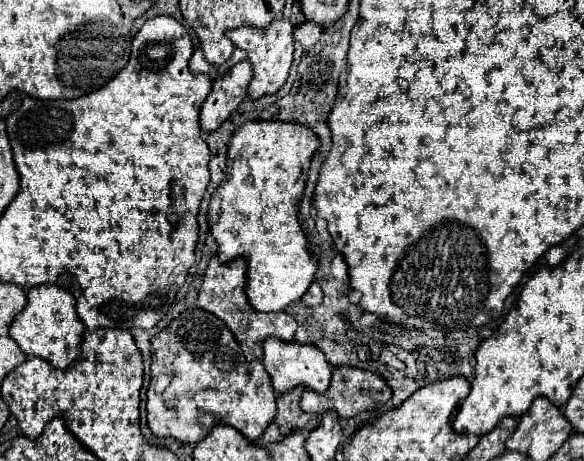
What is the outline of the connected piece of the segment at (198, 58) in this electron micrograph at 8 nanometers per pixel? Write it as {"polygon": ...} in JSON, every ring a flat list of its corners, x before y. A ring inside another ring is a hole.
{"polygon":[[201,47,195,49,195,53,193,53,191,61,189,61,189,69,191,69,193,73,207,73,207,75,211,75,213,79,219,77,219,67,215,67,213,63,209,63,209,61,205,59]]}

